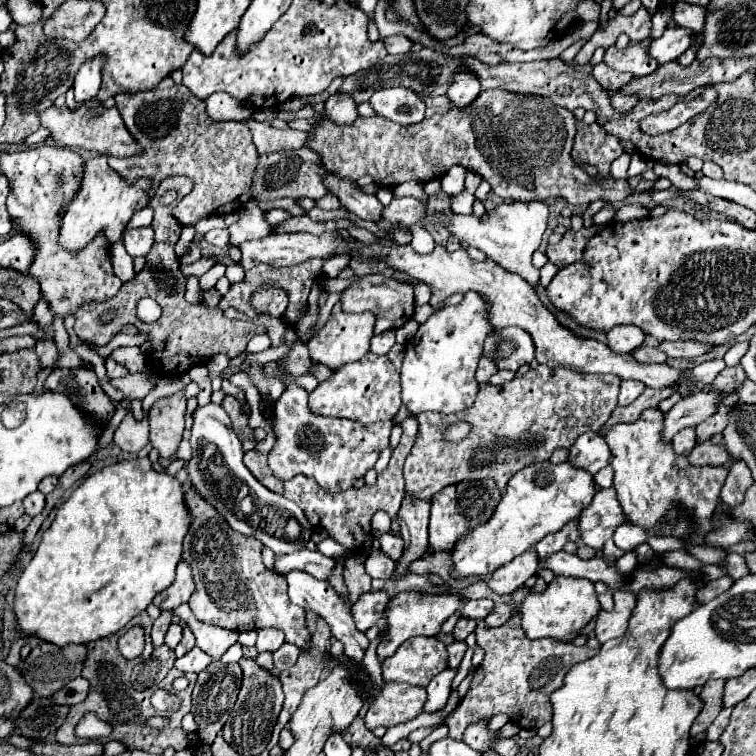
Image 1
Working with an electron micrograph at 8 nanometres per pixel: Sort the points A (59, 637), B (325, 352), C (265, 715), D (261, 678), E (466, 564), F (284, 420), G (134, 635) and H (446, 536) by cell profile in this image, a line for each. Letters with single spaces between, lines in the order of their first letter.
A
B
C D
E
F
G
H

